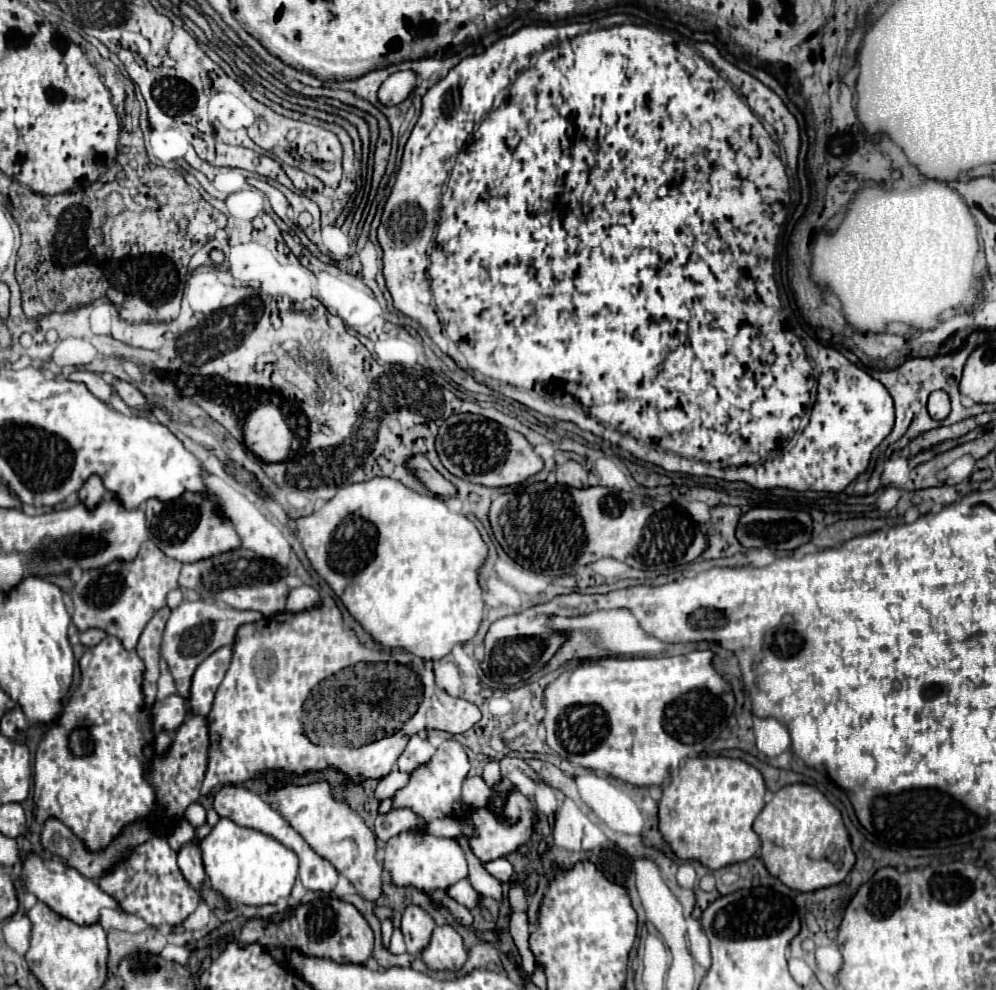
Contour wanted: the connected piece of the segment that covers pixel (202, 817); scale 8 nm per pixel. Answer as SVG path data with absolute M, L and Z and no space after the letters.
M192 804L186 812L184 812L184 818L192 824L192 826L200 826L206 822L206 810L200 806L200 804Z

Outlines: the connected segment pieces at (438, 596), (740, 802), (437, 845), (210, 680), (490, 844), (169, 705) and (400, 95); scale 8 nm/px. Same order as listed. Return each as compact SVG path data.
M372 478L372 480L366 480L366 482L342 486L338 490L338 494L330 502L326 502L326 506L322 510L316 510L310 516L298 518L296 520L296 526L298 526L298 538L302 542L302 548L304 548L306 556L308 556L308 560L310 560L312 568L328 582L328 586L344 602L344 606L348 608L348 612L382 646L406 648L408 652L424 658L424 660L440 660L446 654L450 654L456 644L468 642L476 634L476 630L478 630L478 626L482 622L482 614L484 614L484 600L482 600L482 588L480 588L480 582L478 582L478 568L486 562L488 546L482 540L482 536L480 536L478 528L474 526L474 522L470 522L464 514L452 512L440 496L434 496L434 494L418 494L412 488L408 488L402 482L396 482L392 478Z
M686 758L678 774L662 790L658 802L660 832L682 860L700 860L712 870L744 862L758 854L762 844L752 824L764 808L764 794L762 774L740 758Z
M400 832L388 840L384 868L392 874L394 884L414 886L426 894L446 890L450 884L466 878L466 856L456 838L424 838L416 832Z
M224 646L210 654L194 672L192 676L192 686L190 686L190 708L192 714L206 716L212 708L214 692L220 686L228 664L232 658L232 648Z
M502 778L490 790L492 790L492 794L498 794L498 792L506 794L506 804L500 814L494 814L490 806L484 806L484 808L472 808L466 812L466 816L458 818L462 834L468 838L470 850L474 852L474 856L480 862L492 862L492 860L504 858L504 856L520 850L530 840L534 826L538 822L538 816L536 816L536 810L534 810L534 804L530 802L530 798L524 796L508 778Z
M172 694L164 700L156 700L152 706L152 732L158 736L160 732L176 732L188 716L188 706L184 696Z
M406 70L406 72L394 72L392 76L388 76L380 90L378 90L378 100L384 106L396 106L400 104L404 98L408 98L408 94L416 88L418 78L414 72Z

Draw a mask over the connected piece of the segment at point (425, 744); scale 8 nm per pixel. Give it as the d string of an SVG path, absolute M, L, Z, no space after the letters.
M412 736L406 750L402 752L402 756L398 758L398 768L402 772L410 772L414 768L418 768L420 764L428 762L432 758L432 754L436 752L436 748L426 740L426 738L420 738L420 736Z

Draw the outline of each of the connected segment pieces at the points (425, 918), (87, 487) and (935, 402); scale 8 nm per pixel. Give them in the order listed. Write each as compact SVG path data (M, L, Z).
M408 906L402 914L402 934L410 954L420 954L434 930L434 918L420 906Z
M92 474L92 478L88 478L88 482L84 482L80 490L80 500L86 506L96 506L104 494L106 494L106 488L104 488L102 478L98 474Z
M932 392L928 398L928 414L934 420L944 420L950 414L950 398L946 392Z

